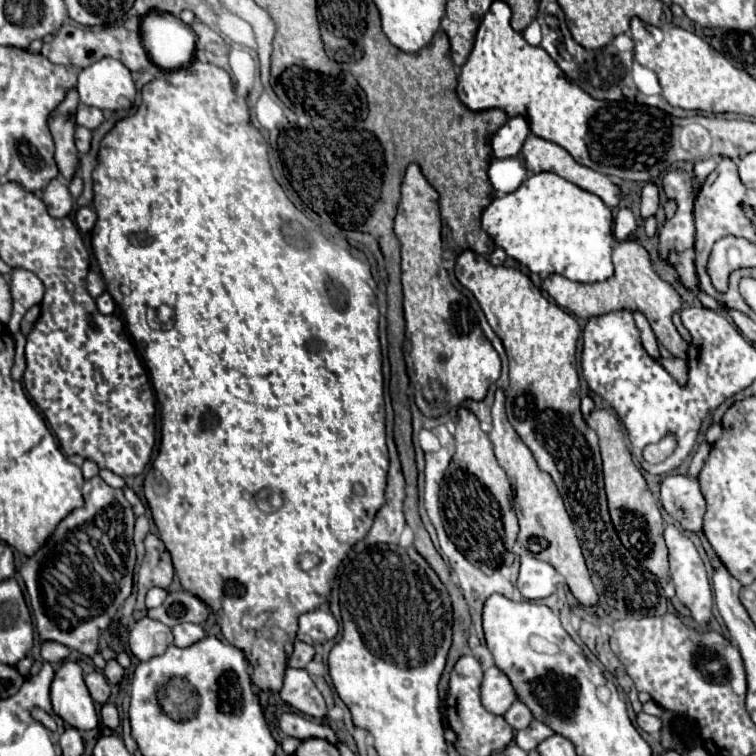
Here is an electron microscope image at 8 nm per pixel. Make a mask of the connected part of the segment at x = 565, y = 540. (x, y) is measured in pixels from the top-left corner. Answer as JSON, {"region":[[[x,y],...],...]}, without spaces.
{"region":[[[503,390],[495,392],[495,404],[491,408],[491,414],[493,414],[493,430],[489,432],[489,438],[493,442],[493,450],[495,450],[495,458],[497,458],[499,466],[507,472],[507,476],[511,480],[511,486],[515,492],[515,506],[519,510],[517,512],[517,518],[519,518],[517,542],[519,542],[519,546],[529,550],[535,558],[549,562],[559,574],[565,576],[565,582],[571,588],[573,596],[581,604],[593,606],[597,602],[597,592],[589,578],[589,570],[585,566],[585,558],[581,554],[581,546],[579,546],[577,534],[573,530],[571,518],[565,510],[563,498],[561,498],[555,482],[551,480],[551,476],[537,466],[531,450],[523,444],[523,440],[519,438],[515,428],[509,424],[507,414],[505,414]]]}

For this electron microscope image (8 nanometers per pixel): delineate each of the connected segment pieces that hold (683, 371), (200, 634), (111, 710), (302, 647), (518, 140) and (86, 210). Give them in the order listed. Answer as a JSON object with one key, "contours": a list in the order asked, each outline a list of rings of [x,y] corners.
{"contours":[[[[661,358],[659,360],[661,364],[663,364],[663,368],[681,384],[681,386],[685,386],[687,384],[687,370],[689,370],[689,366],[687,366],[687,360],[681,360],[681,358]]],[[[179,624],[173,628],[173,636],[175,636],[175,646],[179,648],[187,648],[199,640],[205,638],[205,630],[201,626],[195,624]]],[[[106,703],[101,709],[101,718],[104,726],[114,730],[120,724],[118,710],[114,704]]],[[[297,640],[295,650],[293,650],[291,658],[289,658],[289,666],[291,668],[305,668],[313,660],[313,656],[315,656],[315,648]]],[[[515,116],[509,118],[493,136],[491,146],[497,158],[509,158],[509,156],[517,156],[523,148],[523,142],[529,134],[529,124],[523,116]]],[[[83,206],[83,208],[77,210],[77,226],[79,226],[81,232],[89,232],[93,228],[95,220],[97,220],[97,214],[95,214],[93,208]]]]}

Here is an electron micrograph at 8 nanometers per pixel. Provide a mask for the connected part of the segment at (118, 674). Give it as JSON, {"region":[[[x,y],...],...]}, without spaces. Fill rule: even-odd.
{"region":[[[109,660],[107,666],[105,666],[105,670],[103,670],[103,674],[109,680],[109,684],[119,684],[121,678],[123,678],[123,668],[119,666],[117,660]]]}

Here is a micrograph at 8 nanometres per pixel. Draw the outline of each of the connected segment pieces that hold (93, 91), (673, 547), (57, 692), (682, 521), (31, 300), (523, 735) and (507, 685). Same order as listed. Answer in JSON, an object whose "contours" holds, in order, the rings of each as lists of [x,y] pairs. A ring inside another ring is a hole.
{"contours":[[[[101,58],[99,62],[81,70],[77,92],[85,106],[95,106],[99,110],[119,110],[119,98],[125,96],[133,100],[137,88],[131,72],[119,60]]],[[[669,524],[665,528],[665,542],[667,542],[667,548],[669,548],[669,564],[671,564],[671,576],[673,576],[673,584],[675,584],[675,590],[677,590],[677,598],[691,610],[691,614],[697,620],[699,626],[707,626],[709,618],[711,618],[713,594],[711,594],[705,564],[703,564],[703,560],[697,552],[695,544],[673,524]]],[[[63,662],[51,684],[51,702],[57,716],[77,730],[93,730],[99,724],[95,704],[83,682],[83,672],[75,662]]],[[[675,474],[663,478],[661,502],[681,530],[703,528],[705,502],[697,478],[689,478],[687,474]]],[[[15,268],[11,274],[11,294],[13,294],[13,316],[7,326],[19,326],[23,314],[43,300],[45,286],[43,282],[29,270]]],[[[533,720],[531,726],[527,726],[525,730],[515,732],[515,744],[519,744],[519,748],[523,748],[523,750],[529,752],[529,750],[537,748],[543,740],[547,740],[553,734],[555,732],[547,724],[539,722],[539,720]]],[[[495,666],[485,670],[483,686],[481,686],[481,700],[483,700],[483,706],[493,714],[505,714],[509,706],[517,700],[511,680]]]]}

